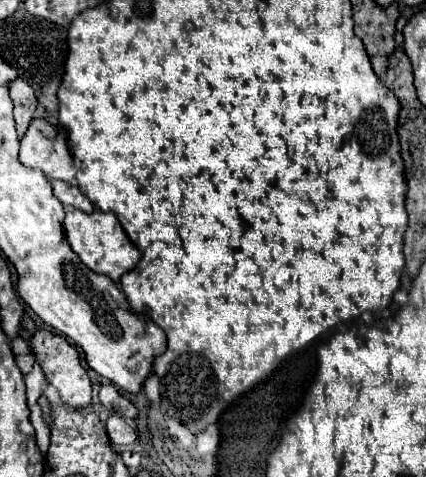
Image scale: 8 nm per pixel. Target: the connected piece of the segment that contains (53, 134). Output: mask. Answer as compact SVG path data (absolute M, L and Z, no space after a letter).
M31 119L27 133L21 137L19 161L41 169L51 181L73 181L77 175L66 131L60 126L53 127L47 119Z

